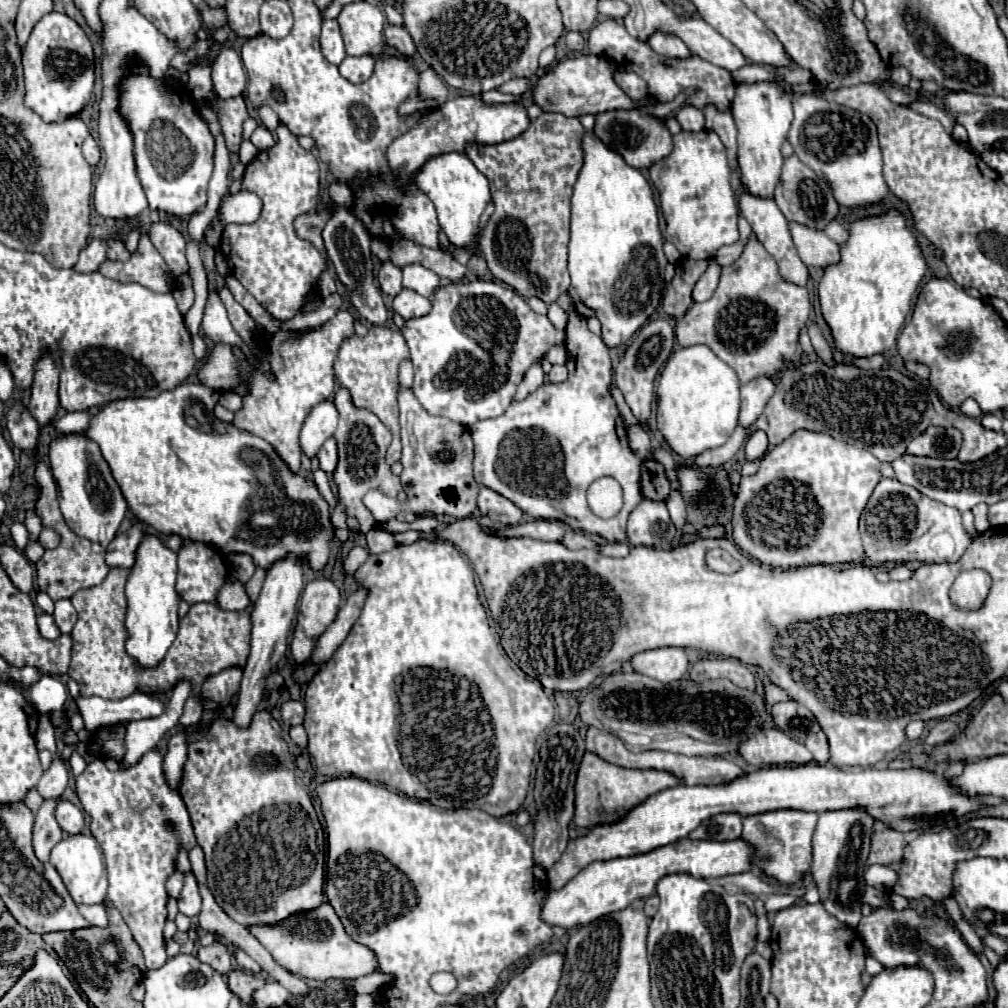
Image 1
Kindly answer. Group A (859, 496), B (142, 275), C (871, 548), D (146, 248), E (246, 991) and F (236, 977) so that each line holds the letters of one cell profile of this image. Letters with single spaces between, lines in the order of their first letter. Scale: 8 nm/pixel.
A
B D
C
E F

